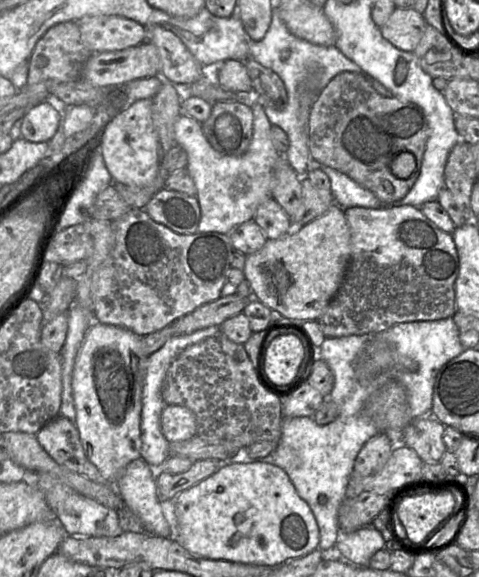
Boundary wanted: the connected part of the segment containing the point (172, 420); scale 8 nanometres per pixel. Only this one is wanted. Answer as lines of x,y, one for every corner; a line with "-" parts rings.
166,405
161,414
161,431
169,443
196,436
194,413
183,406

